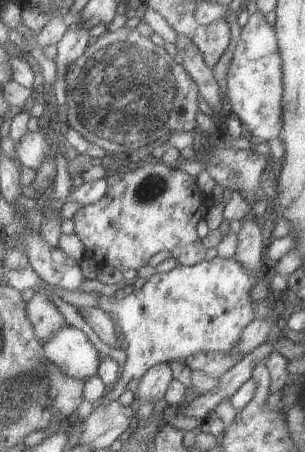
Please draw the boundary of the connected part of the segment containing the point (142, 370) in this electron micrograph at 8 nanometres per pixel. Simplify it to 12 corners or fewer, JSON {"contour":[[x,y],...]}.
{"contour":[[233,257],[99,293],[127,343],[117,401],[148,370],[228,353],[253,320]]}

